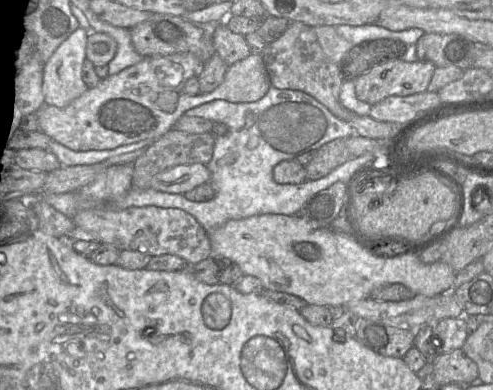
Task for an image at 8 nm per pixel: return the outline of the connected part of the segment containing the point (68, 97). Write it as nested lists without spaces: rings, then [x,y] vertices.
[[[78,28],[46,62],[43,83],[46,105],[64,108],[88,89],[82,79],[87,40],[86,30]]]

